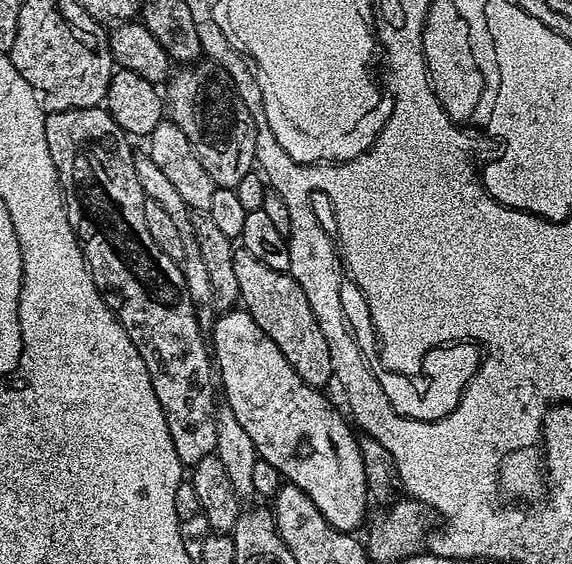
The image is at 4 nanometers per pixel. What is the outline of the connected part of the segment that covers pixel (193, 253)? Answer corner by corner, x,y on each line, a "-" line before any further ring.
141,153
140,156
135,156
134,163
135,175
138,177
138,183
142,186
145,198
154,201
158,203
160,207
165,208
165,212
169,214
170,220
175,224
179,233
181,233
185,254
180,262
180,266
183,271
183,277
186,279
187,293
190,295
192,306
195,307
195,317
198,319
199,330
202,331
205,337
211,336
218,313
215,309
210,275
207,274
206,263
203,262
202,255
199,254
199,246
197,243
196,232
193,229
194,219
191,210
189,210
184,202
182,202
182,197
178,195
178,191
171,185
171,182
167,179
166,175
154,165
151,157

